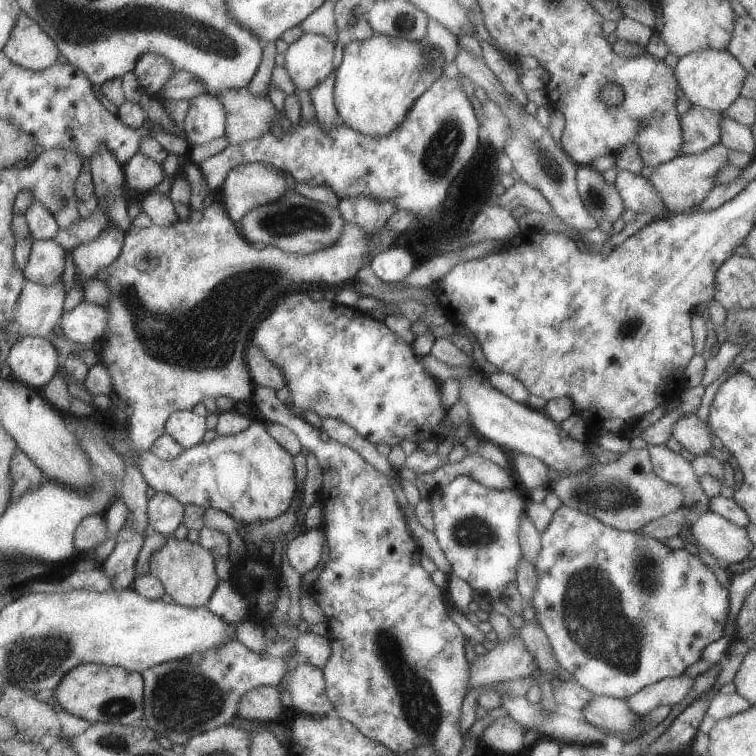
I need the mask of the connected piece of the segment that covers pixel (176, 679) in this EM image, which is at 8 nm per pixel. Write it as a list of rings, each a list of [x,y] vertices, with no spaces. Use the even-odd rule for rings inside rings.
[[[239,637],[232,638],[225,646],[206,652],[201,664],[194,665],[188,659],[166,662],[141,673],[145,683],[144,709],[147,729],[157,736],[166,737],[173,744],[186,745],[195,735],[208,733],[217,727],[229,725],[237,717],[240,698],[251,689],[260,686],[276,687],[284,679],[288,662],[298,656],[295,646],[296,637],[265,640],[260,653],[241,644]]]

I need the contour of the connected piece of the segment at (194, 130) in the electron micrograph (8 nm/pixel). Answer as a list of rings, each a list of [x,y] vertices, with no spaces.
[[[203,93],[193,97],[183,128],[191,147],[225,136],[227,113],[218,97]]]

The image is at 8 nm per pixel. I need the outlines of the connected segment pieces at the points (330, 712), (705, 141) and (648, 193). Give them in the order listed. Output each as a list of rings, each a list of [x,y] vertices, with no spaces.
[[[301,663],[287,676],[286,690],[290,693],[292,708],[313,717],[338,717],[330,698],[326,695],[322,669],[309,663]]]
[[[692,105],[681,117],[684,143],[679,155],[698,155],[721,143],[721,114]]]
[[[620,169],[618,172],[615,188],[627,210],[632,210],[634,213],[653,213],[657,215],[655,218],[669,214],[646,178],[626,170]]]

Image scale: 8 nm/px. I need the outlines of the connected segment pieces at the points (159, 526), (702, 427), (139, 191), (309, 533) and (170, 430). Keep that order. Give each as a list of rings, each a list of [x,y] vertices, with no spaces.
[[[157,493],[147,505],[148,528],[156,530],[164,537],[171,537],[180,524],[183,524],[184,512],[185,506],[176,498]]]
[[[692,413],[676,422],[672,436],[682,445],[683,449],[690,451],[692,455],[706,455],[713,448],[710,430],[706,425],[700,421],[696,413]]]
[[[138,152],[123,165],[125,186],[130,188],[133,196],[141,196],[151,192],[165,178],[162,166],[154,159]]]
[[[322,526],[317,529],[308,529],[301,532],[288,544],[286,558],[288,562],[301,576],[316,568],[322,556],[324,546],[324,530]]]
[[[192,409],[172,412],[165,423],[165,434],[174,438],[184,449],[202,442],[207,431],[206,417],[199,416]]]

